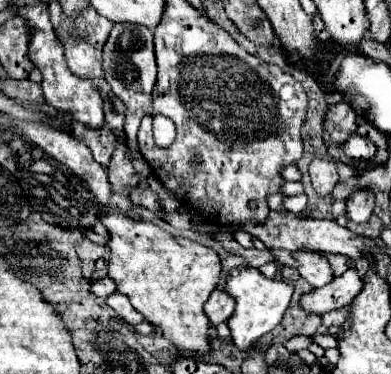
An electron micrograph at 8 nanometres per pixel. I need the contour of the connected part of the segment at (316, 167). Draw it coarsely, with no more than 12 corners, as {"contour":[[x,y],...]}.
{"contour":[[326,159],[310,163],[312,187],[328,197],[338,183],[336,165]]}

